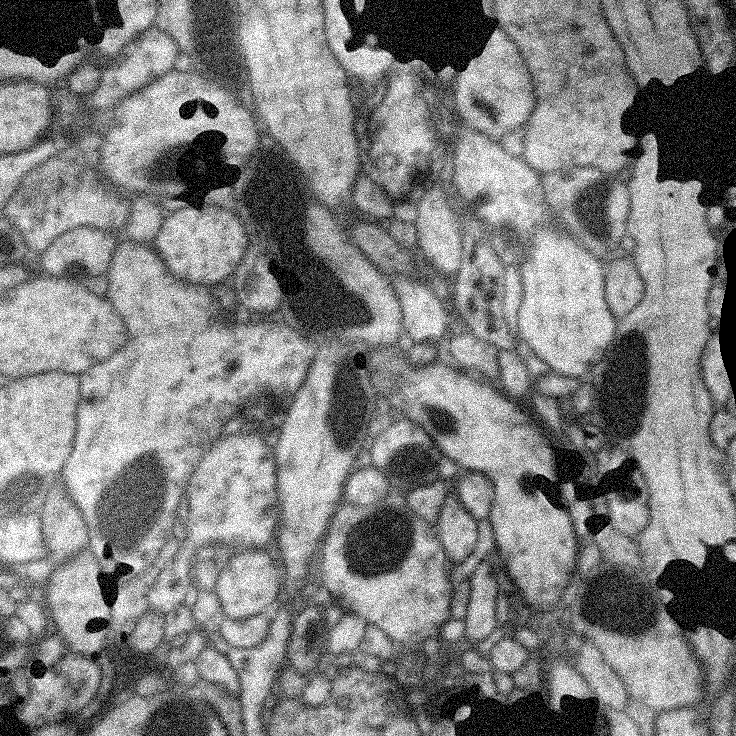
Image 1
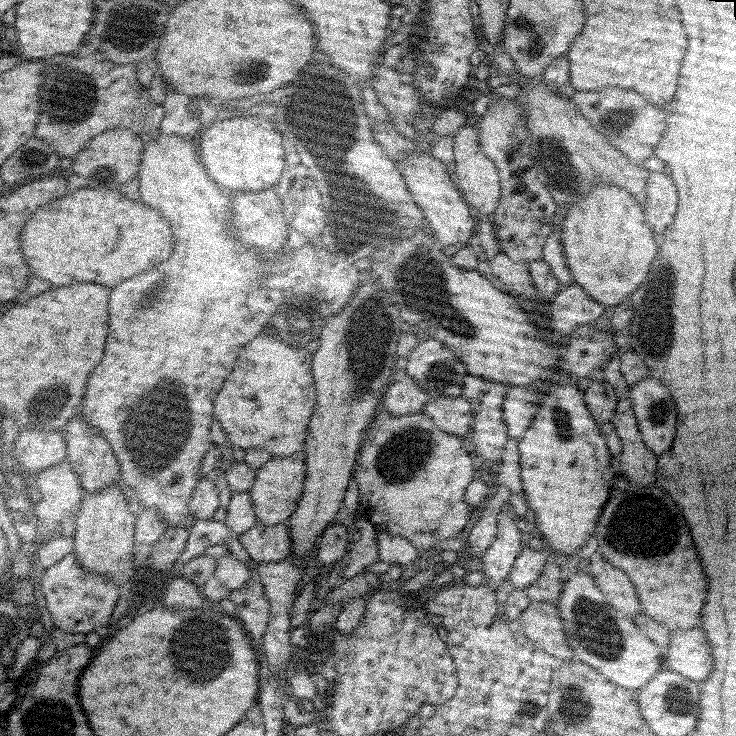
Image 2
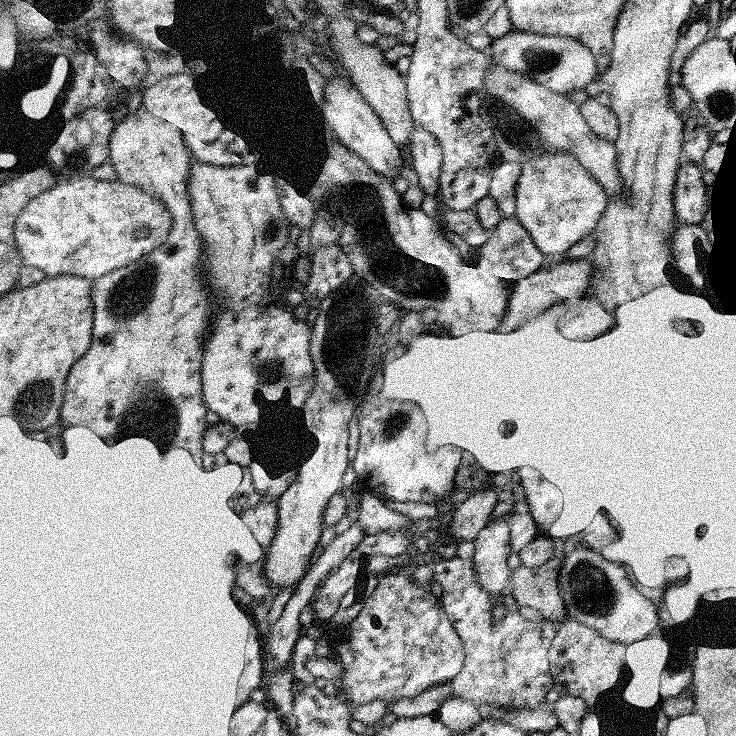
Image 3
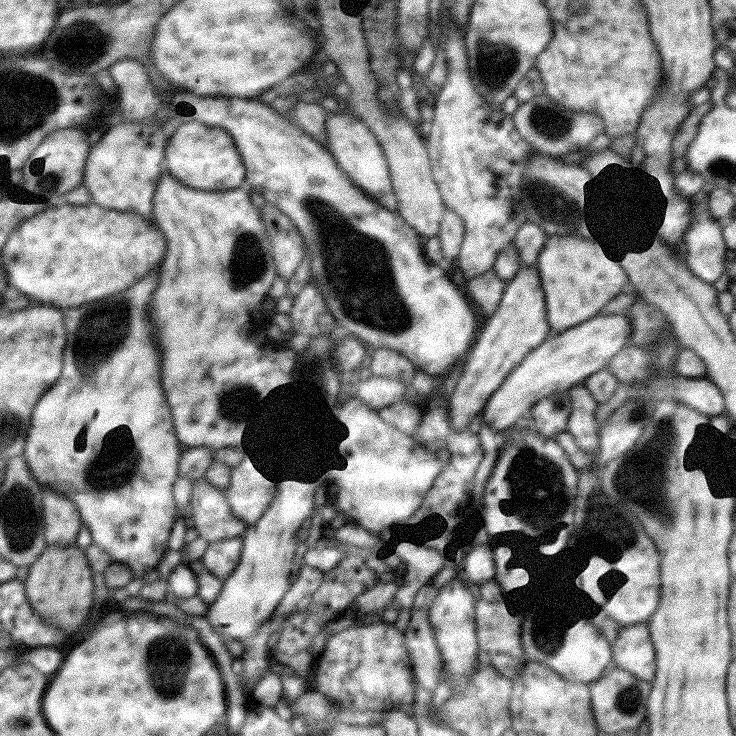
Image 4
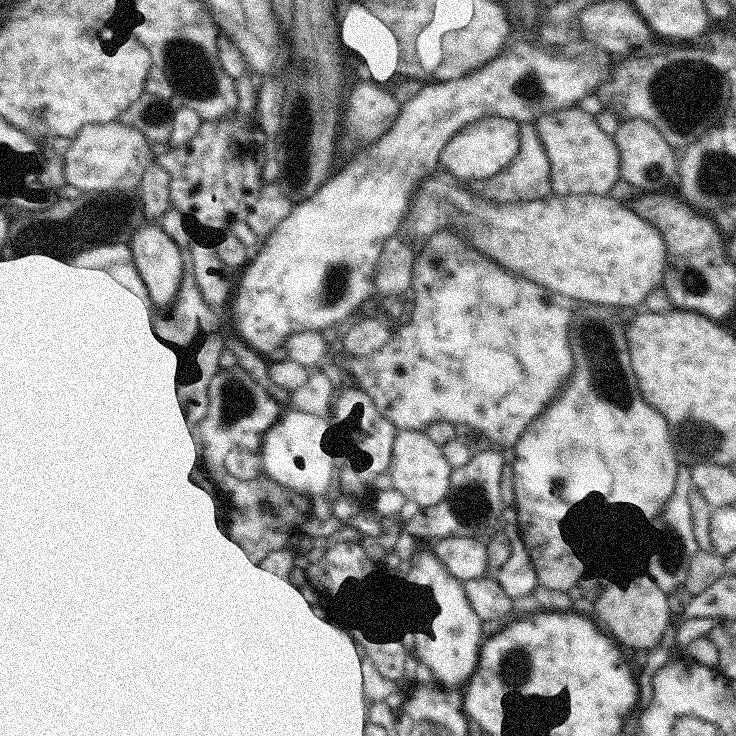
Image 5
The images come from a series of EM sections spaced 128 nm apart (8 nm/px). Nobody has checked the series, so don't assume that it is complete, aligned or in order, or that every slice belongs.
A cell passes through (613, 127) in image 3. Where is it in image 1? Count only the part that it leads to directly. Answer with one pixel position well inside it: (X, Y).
(625, 289)

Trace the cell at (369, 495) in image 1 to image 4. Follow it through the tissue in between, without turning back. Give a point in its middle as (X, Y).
(376, 394)

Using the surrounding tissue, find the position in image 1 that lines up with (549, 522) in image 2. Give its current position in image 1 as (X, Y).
(524, 602)

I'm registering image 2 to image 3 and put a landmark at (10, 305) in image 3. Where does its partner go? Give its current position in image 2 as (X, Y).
(25, 316)

